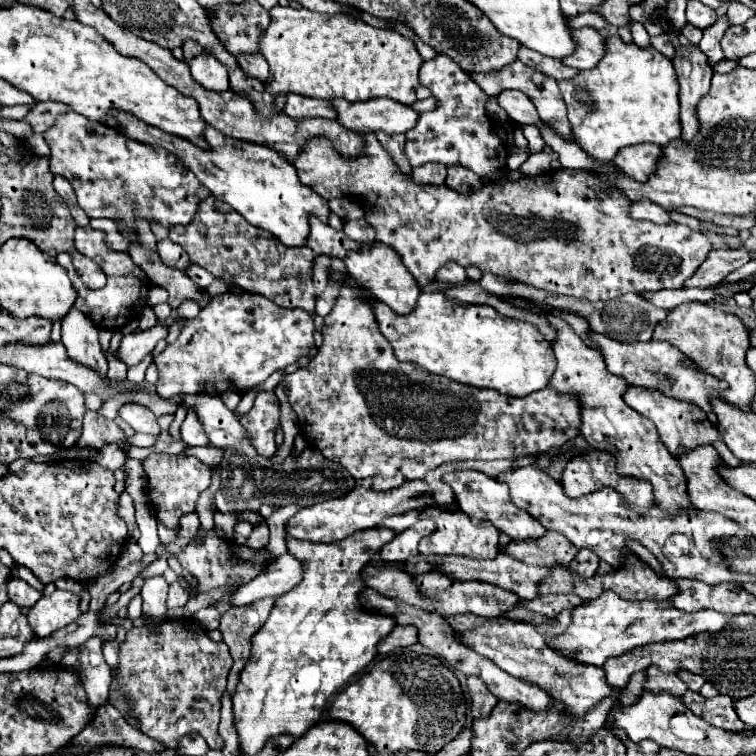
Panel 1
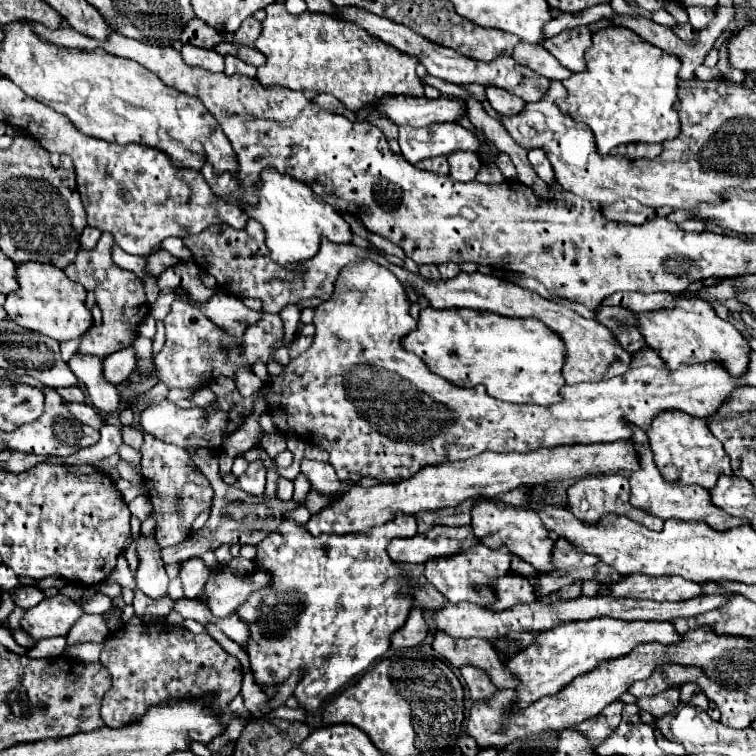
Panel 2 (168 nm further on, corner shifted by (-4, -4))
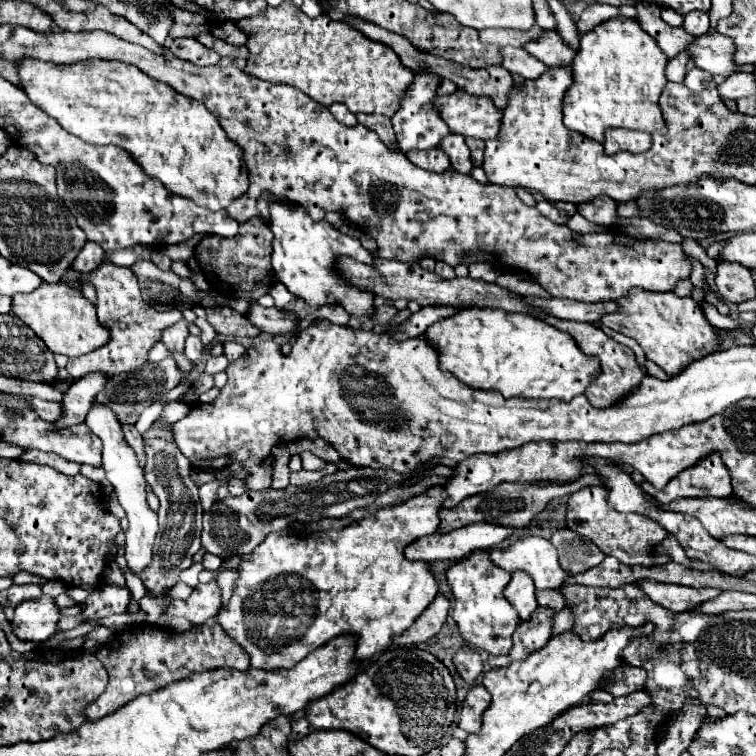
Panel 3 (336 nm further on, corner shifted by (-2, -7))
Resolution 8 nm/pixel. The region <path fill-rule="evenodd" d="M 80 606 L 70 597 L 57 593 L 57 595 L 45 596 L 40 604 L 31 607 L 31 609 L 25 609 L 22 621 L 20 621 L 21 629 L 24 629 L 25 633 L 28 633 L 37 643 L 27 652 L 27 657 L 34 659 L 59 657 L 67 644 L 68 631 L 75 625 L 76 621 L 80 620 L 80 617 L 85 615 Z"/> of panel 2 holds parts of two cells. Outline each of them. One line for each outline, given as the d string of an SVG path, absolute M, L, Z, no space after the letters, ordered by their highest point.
M60 593L45 596L40 604L25 609L20 621L21 629L24 629L25 633L36 642L40 642L41 639L65 636L76 621L85 615L80 606L70 597Z
M67 635L41 639L35 647L30 648L27 657L44 659L45 657L59 657L67 644Z

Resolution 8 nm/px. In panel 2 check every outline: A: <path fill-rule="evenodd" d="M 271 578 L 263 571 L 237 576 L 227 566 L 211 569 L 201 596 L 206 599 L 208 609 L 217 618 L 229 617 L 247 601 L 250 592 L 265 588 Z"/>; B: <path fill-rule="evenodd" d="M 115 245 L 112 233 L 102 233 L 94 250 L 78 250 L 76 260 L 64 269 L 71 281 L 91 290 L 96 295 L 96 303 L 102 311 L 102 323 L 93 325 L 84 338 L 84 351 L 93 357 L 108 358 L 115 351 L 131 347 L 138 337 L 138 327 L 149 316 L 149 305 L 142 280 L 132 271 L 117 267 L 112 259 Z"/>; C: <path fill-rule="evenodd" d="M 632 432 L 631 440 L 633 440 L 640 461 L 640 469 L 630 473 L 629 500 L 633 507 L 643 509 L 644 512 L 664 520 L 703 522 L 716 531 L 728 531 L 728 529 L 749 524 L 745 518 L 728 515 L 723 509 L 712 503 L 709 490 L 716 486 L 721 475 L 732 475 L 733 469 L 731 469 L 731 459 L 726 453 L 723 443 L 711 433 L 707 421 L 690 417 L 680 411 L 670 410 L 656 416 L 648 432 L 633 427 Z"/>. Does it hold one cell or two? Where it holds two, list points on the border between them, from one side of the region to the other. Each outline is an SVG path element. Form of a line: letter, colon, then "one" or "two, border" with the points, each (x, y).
A: one
B: one
C: two, border (647, 432), (653, 461), (665, 480), (697, 484), (708, 490)

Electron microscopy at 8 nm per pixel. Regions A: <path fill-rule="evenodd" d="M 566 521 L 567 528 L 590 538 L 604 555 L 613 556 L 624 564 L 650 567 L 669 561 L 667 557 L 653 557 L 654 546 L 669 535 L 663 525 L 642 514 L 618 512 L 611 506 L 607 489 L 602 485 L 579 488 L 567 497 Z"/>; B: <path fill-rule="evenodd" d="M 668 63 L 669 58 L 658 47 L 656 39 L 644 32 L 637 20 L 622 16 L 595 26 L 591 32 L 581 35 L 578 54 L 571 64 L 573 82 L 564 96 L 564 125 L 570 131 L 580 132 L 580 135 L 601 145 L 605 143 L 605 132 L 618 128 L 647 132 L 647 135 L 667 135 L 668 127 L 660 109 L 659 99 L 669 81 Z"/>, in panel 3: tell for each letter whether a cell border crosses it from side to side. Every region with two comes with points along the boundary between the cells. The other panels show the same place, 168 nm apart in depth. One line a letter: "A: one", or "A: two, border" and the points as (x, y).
A: one
B: one

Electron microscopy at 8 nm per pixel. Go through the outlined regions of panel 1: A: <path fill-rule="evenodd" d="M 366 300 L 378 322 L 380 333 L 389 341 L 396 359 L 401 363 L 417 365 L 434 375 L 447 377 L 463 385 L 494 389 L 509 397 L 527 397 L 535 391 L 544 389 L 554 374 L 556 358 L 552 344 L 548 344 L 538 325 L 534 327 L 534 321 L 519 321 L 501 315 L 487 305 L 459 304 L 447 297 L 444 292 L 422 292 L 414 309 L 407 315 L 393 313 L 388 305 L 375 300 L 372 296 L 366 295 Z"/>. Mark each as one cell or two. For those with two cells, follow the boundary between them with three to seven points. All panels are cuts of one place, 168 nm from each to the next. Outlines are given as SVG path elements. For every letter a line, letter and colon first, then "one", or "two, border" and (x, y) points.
A: one

